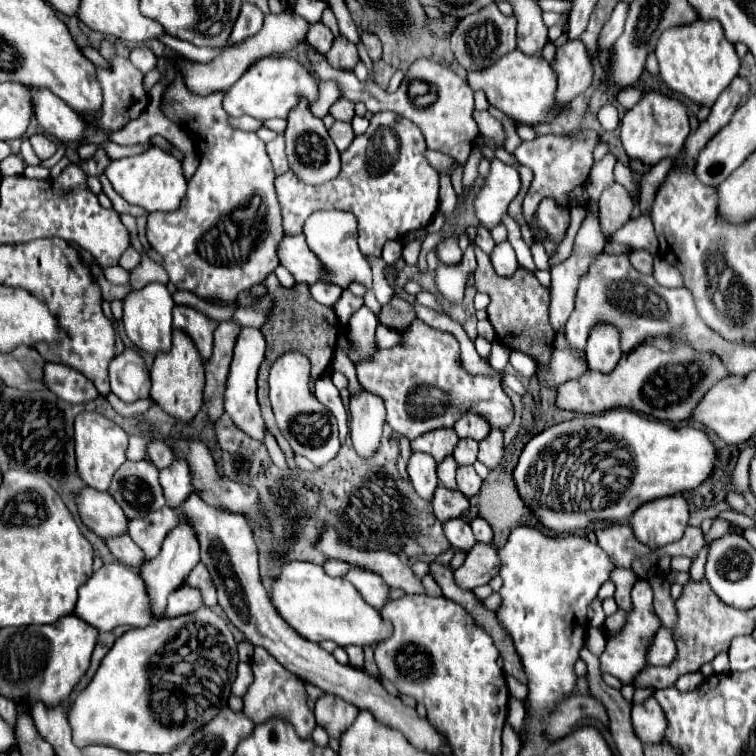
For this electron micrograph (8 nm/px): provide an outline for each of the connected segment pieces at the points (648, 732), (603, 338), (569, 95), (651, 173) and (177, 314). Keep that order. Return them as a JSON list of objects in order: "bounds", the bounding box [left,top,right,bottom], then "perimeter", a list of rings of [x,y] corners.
[{"bounds":[632,698,664,744],"perimeter":[[[648,698],[642,704],[632,706],[632,726],[638,740],[646,744],[658,744],[660,736],[664,736],[664,712],[660,712],[660,704],[654,698]]]},{"bounds":[586,326,622,374],"perimeter":[[[608,326],[596,328],[596,332],[588,338],[586,356],[590,370],[598,370],[604,374],[612,372],[618,360],[622,358],[620,334],[616,332],[616,328],[608,328]]]},{"bounds":[550,40,592,104],"perimeter":[[[580,40],[560,46],[550,66],[558,78],[558,88],[554,94],[558,104],[572,102],[572,98],[582,94],[592,84],[592,58]]]},{"bounds":[640,160,674,216],"perimeter":[[[660,160],[660,164],[652,166],[644,174],[644,178],[640,182],[640,212],[644,216],[650,216],[652,204],[654,204],[654,196],[656,196],[660,184],[664,182],[664,178],[668,174],[668,168],[672,168],[672,164],[674,164],[674,160]]]},{"bounds":[174,306,218,364],"perimeter":[[[174,306],[174,330],[186,332],[198,348],[202,364],[212,356],[212,332],[218,322],[206,318],[202,312],[186,306]]]}]

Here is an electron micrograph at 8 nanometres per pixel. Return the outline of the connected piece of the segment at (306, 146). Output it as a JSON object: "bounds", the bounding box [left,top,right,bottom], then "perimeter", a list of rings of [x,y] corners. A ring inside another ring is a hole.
{"bounds":[284,96,340,186],"perimeter":[[[302,96],[298,98],[298,104],[288,114],[288,126],[284,130],[284,138],[286,138],[286,154],[288,154],[290,170],[294,170],[300,176],[300,180],[316,186],[338,176],[340,154],[334,142],[330,140],[324,122],[310,112],[310,102]]]}

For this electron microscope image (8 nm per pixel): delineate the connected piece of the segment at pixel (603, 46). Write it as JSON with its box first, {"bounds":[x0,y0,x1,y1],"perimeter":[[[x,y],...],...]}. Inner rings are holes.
{"bounds":[598,2,628,50],"perimeter":[[[618,2],[618,6],[614,8],[610,20],[604,24],[600,36],[598,36],[598,50],[610,50],[612,44],[618,40],[618,36],[624,30],[624,22],[628,16],[628,4]]]}

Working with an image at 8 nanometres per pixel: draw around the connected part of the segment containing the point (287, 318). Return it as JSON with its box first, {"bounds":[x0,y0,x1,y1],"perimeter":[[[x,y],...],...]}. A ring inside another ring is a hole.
{"bounds":[258,274,340,470],"perimeter":[[[272,274],[272,276],[268,276],[268,280],[264,282],[264,286],[268,288],[268,294],[270,294],[270,296],[276,296],[278,300],[276,300],[276,308],[274,308],[270,320],[268,320],[268,322],[264,324],[264,328],[262,328],[262,334],[264,334],[266,342],[268,342],[268,348],[266,348],[266,358],[264,358],[264,362],[262,362],[262,366],[260,366],[260,372],[258,372],[258,404],[260,404],[260,408],[262,408],[262,416],[264,416],[264,422],[266,422],[268,430],[274,434],[278,446],[282,448],[282,452],[284,452],[284,456],[286,456],[288,468],[290,468],[290,470],[298,470],[298,466],[296,466],[296,462],[294,462],[294,452],[292,452],[292,448],[288,446],[288,442],[284,440],[282,432],[278,430],[278,426],[276,426],[276,422],[274,422],[274,414],[272,414],[270,400],[268,400],[268,384],[266,384],[266,378],[268,378],[270,366],[274,364],[274,360],[276,360],[278,356],[282,356],[282,354],[286,354],[286,352],[292,352],[292,350],[294,350],[294,352],[300,350],[300,354],[304,354],[304,356],[310,360],[310,366],[312,366],[312,370],[310,370],[310,376],[312,376],[312,378],[310,378],[310,388],[312,388],[312,392],[314,392],[314,382],[316,382],[316,378],[322,376],[322,374],[330,368],[328,364],[332,362],[332,356],[334,356],[334,348],[336,348],[338,334],[340,334],[340,322],[338,322],[338,318],[336,318],[336,314],[334,314],[332,308],[318,304],[318,302],[310,296],[306,284],[296,284],[294,288],[284,288],[284,286],[280,286],[278,278]]]}

